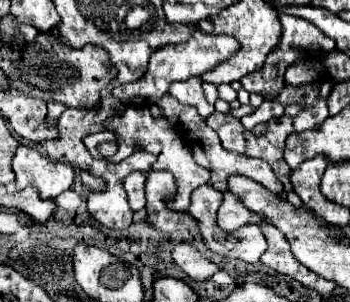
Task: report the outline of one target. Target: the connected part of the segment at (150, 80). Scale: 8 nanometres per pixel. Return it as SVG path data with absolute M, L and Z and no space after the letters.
M198 27L194 29L194 33L190 35L190 41L184 43L170 43L164 45L162 49L156 49L156 53L152 53L148 69L144 73L144 77L136 83L128 83L116 89L116 97L128 105L154 105L162 95L168 93L170 83L174 81L186 81L188 77L198 77L210 69L214 69L220 61L230 59L234 53L238 53L240 43L230 37L230 35L208 35L202 33Z

